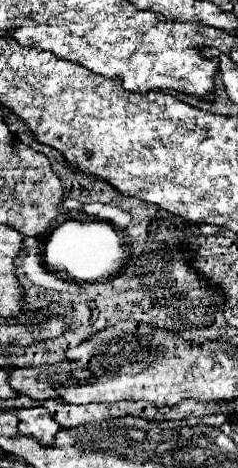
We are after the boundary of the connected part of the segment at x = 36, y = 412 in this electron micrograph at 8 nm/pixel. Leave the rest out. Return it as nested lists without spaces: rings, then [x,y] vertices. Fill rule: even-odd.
[[[42,406],[22,408],[22,410],[16,410],[16,414],[20,418],[20,424],[18,424],[20,434],[34,436],[34,440],[40,440],[42,444],[54,442],[60,426],[50,418],[46,408],[42,408]]]

